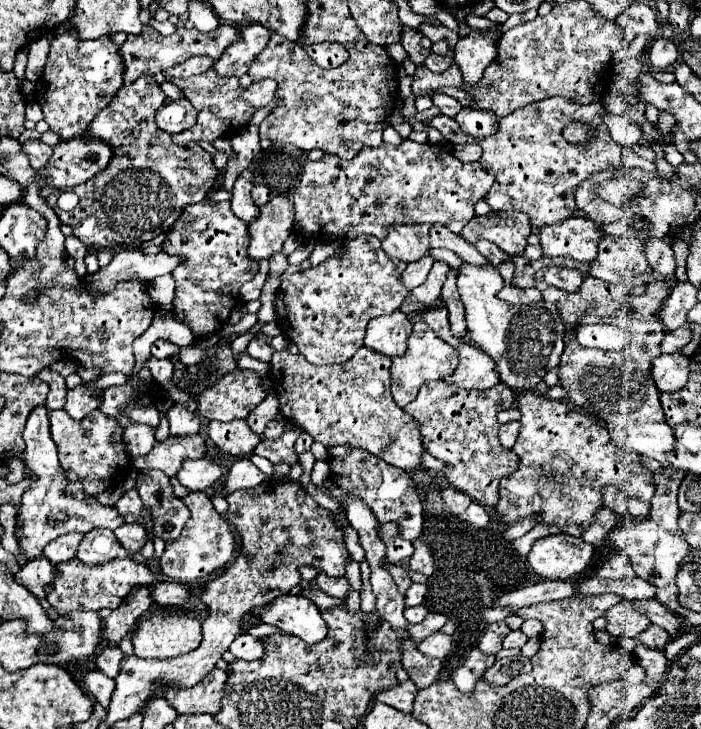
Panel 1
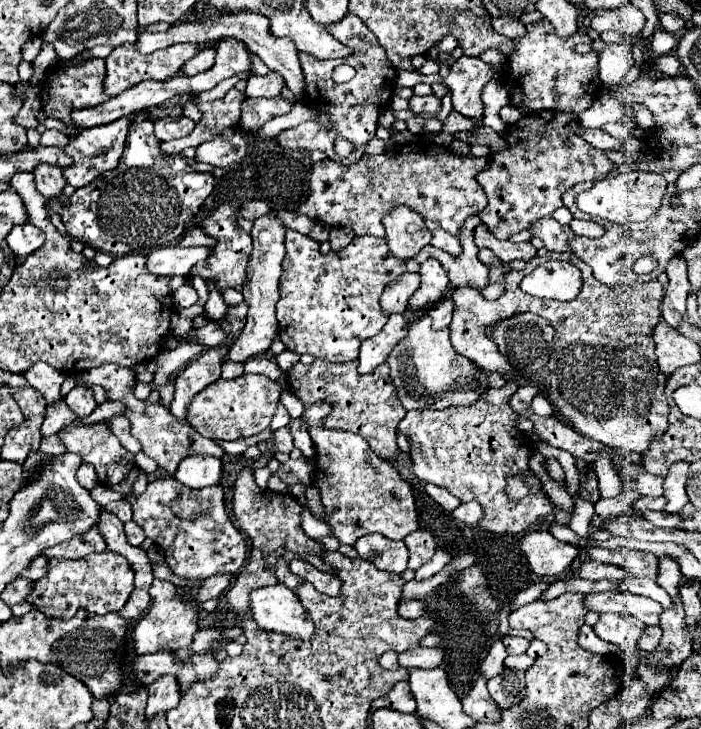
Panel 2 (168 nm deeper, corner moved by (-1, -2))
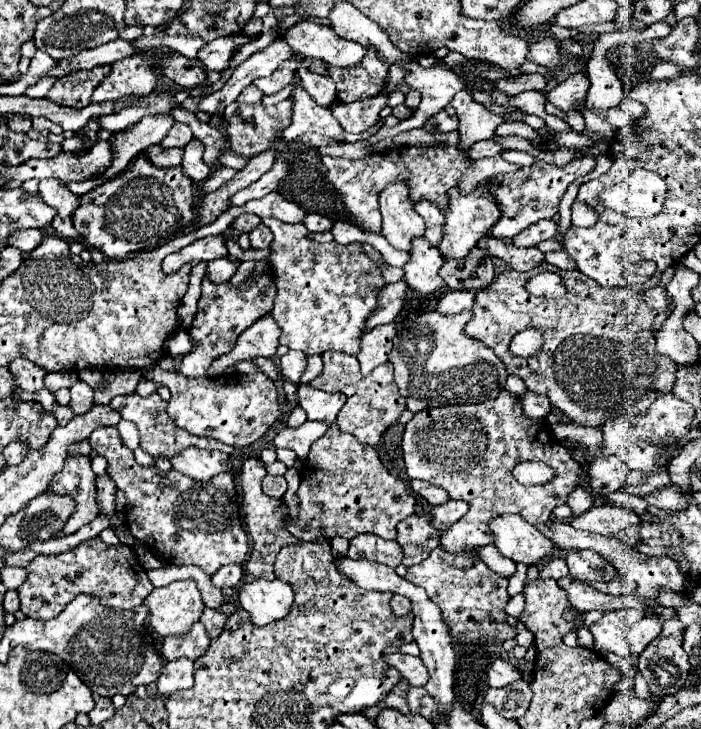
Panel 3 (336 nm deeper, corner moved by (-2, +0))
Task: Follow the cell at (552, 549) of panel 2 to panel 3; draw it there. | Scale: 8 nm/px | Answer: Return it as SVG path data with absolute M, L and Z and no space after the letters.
M496 516L488 526L498 552L514 562L530 566L548 560L556 550L554 544L546 540L546 536L542 536L536 528L532 528L532 524L528 524L522 516Z

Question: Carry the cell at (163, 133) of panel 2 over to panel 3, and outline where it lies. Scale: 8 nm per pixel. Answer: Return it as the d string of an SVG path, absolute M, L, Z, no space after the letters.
M176 122L176 124L168 130L168 136L160 142L160 146L162 146L162 148L184 148L190 140L192 140L192 130L190 130L190 126Z

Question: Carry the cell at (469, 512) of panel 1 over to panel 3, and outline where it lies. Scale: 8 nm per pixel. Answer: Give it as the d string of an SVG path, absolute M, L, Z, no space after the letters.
M448 500L444 504L432 506L430 516L432 516L432 528L436 528L440 534L446 532L454 522L458 522L464 514L468 512L468 504L460 500Z

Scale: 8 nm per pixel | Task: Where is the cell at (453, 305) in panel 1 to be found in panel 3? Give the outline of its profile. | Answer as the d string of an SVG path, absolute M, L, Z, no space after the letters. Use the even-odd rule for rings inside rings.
M544 262L532 272L506 270L496 276L488 288L476 294L472 308L474 318L466 326L466 334L488 344L496 352L496 356L506 364L508 374L522 378L530 392L546 394L550 398L552 408L562 410L570 420L584 426L600 428L608 418L626 416L628 406L632 402L650 402L650 398L656 398L656 392L672 392L676 364L668 360L668 356L656 352L656 340L652 334L656 310L642 300L642 292L636 292L632 288L604 288L582 272L570 270L570 280L562 280L566 286L566 294L562 298L536 298L526 292L526 282L544 270L558 272L556 266ZM526 328L540 328L544 332L544 344L538 354L530 358L520 358L510 352L510 342L514 334Z

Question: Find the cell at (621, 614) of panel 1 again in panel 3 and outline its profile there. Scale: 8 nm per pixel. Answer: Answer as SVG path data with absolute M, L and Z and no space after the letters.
M620 608L620 610L604 612L604 616L588 628L594 636L594 650L598 654L614 652L618 656L628 658L630 656L628 652L630 626L642 618L644 618L644 612L634 610L634 608Z

